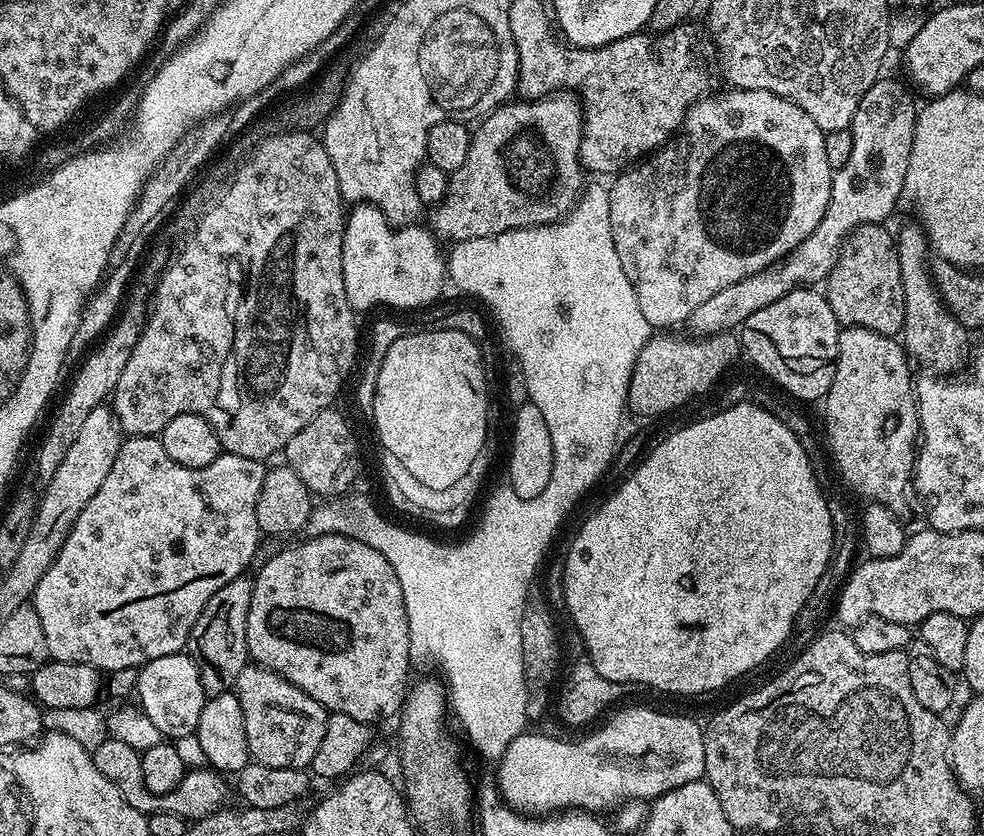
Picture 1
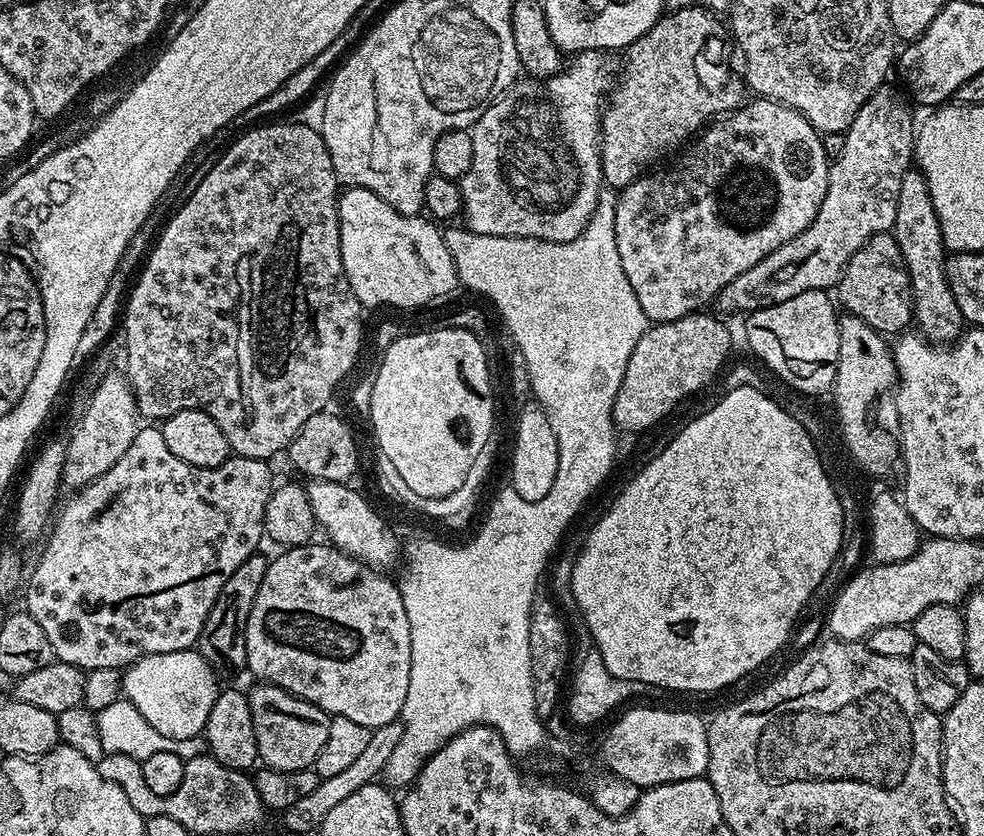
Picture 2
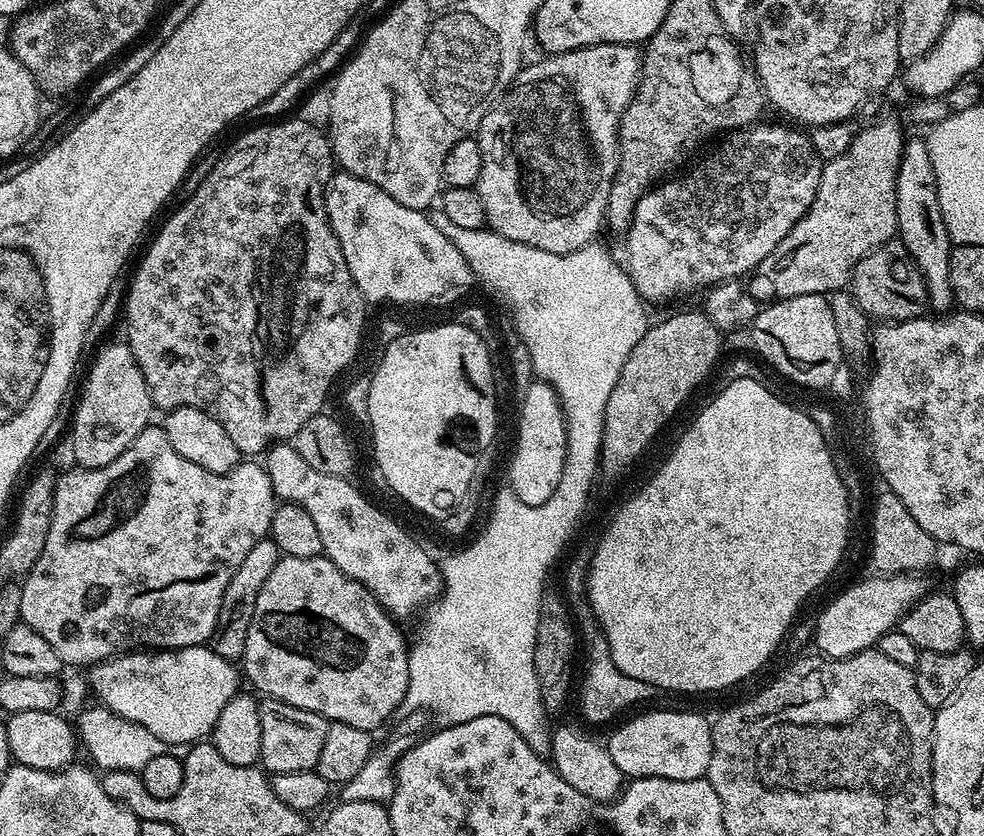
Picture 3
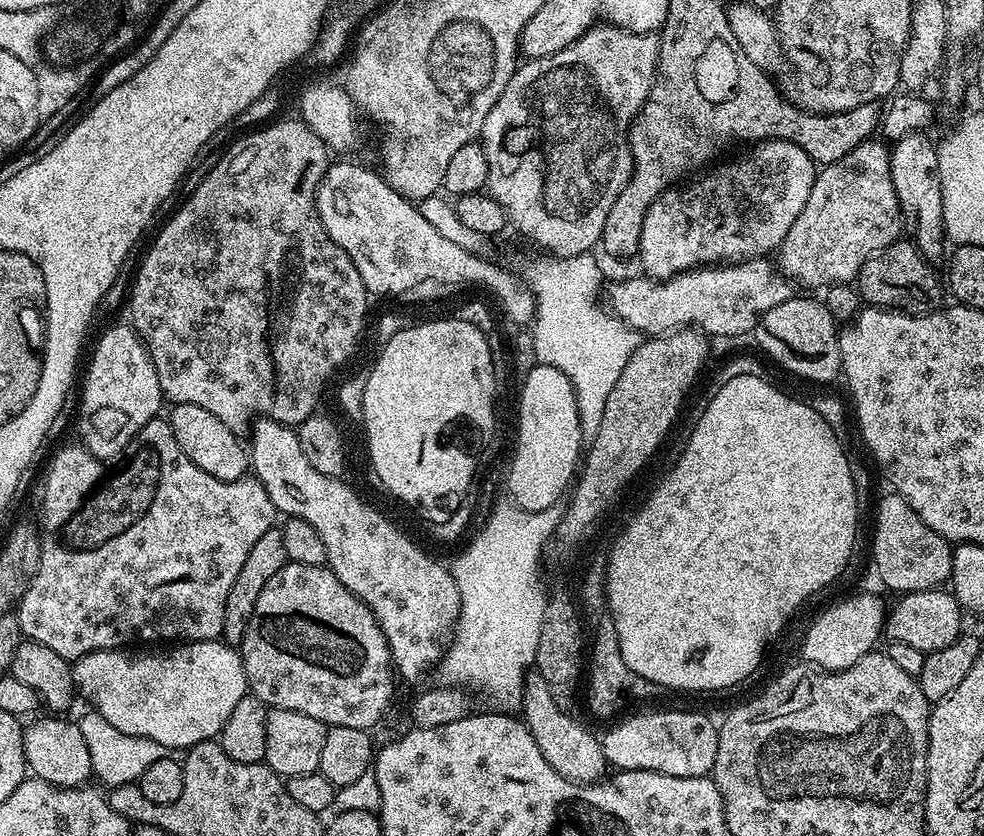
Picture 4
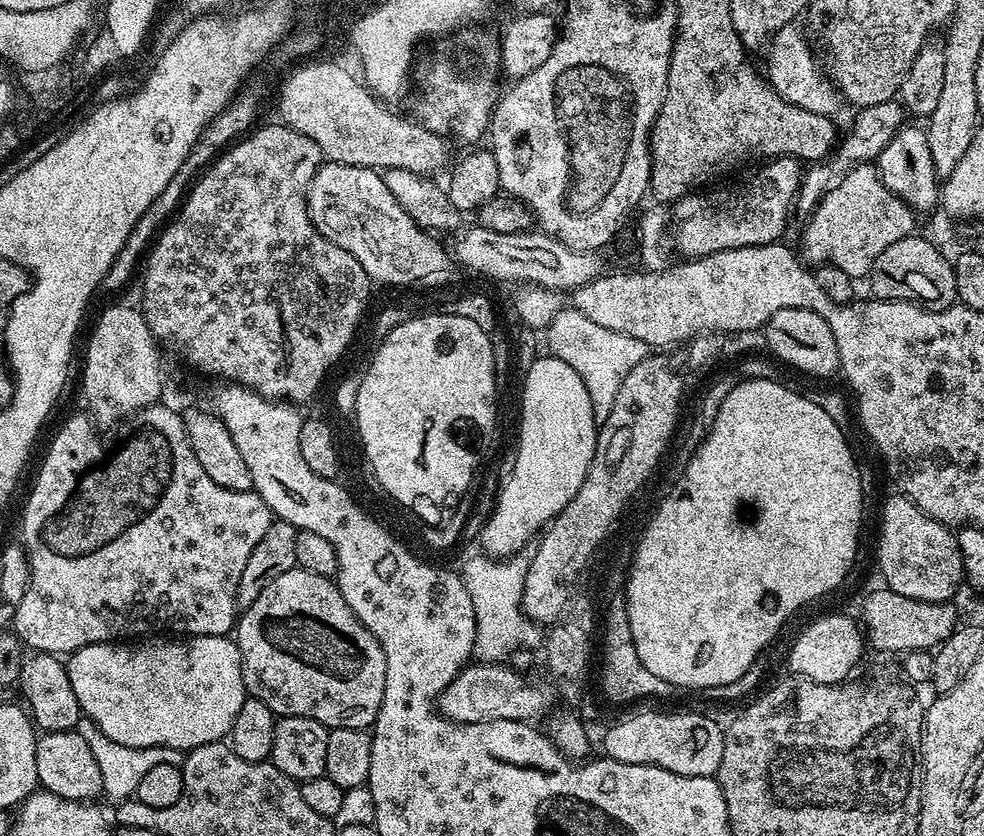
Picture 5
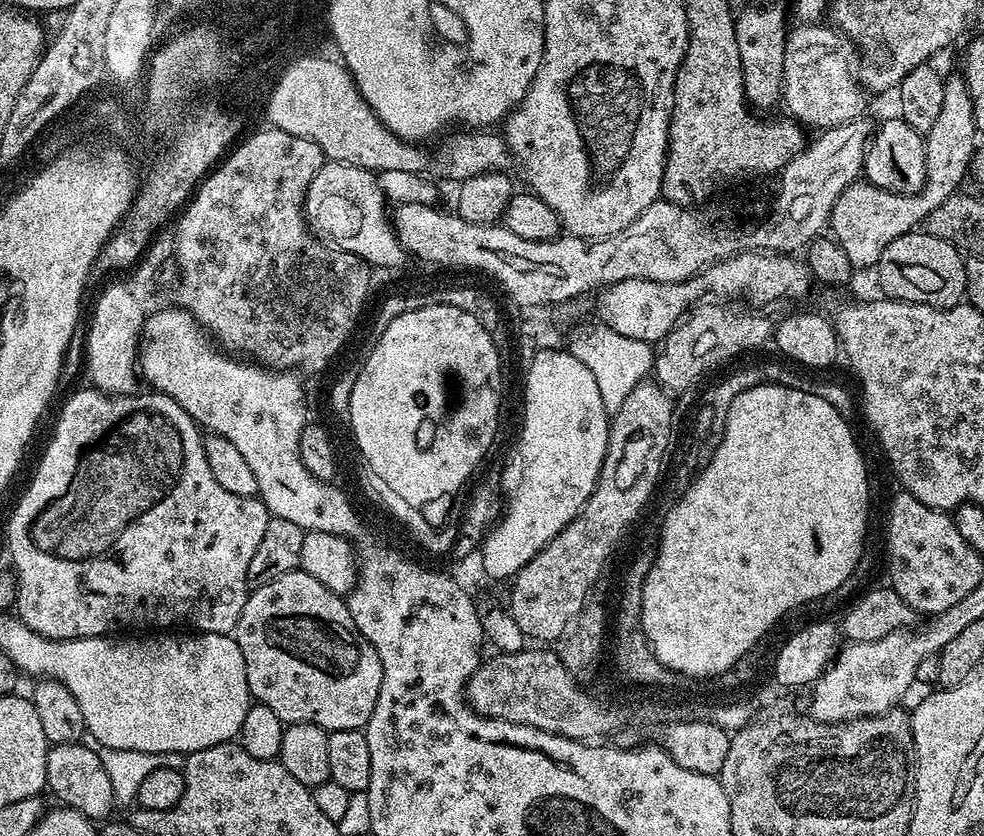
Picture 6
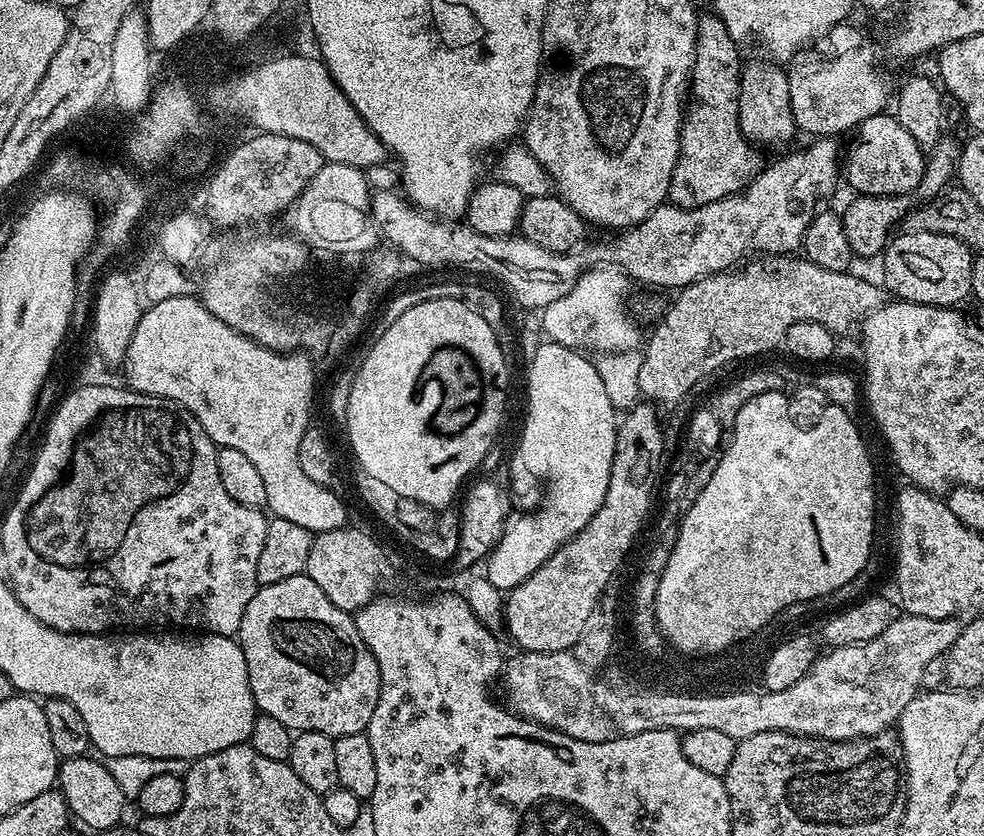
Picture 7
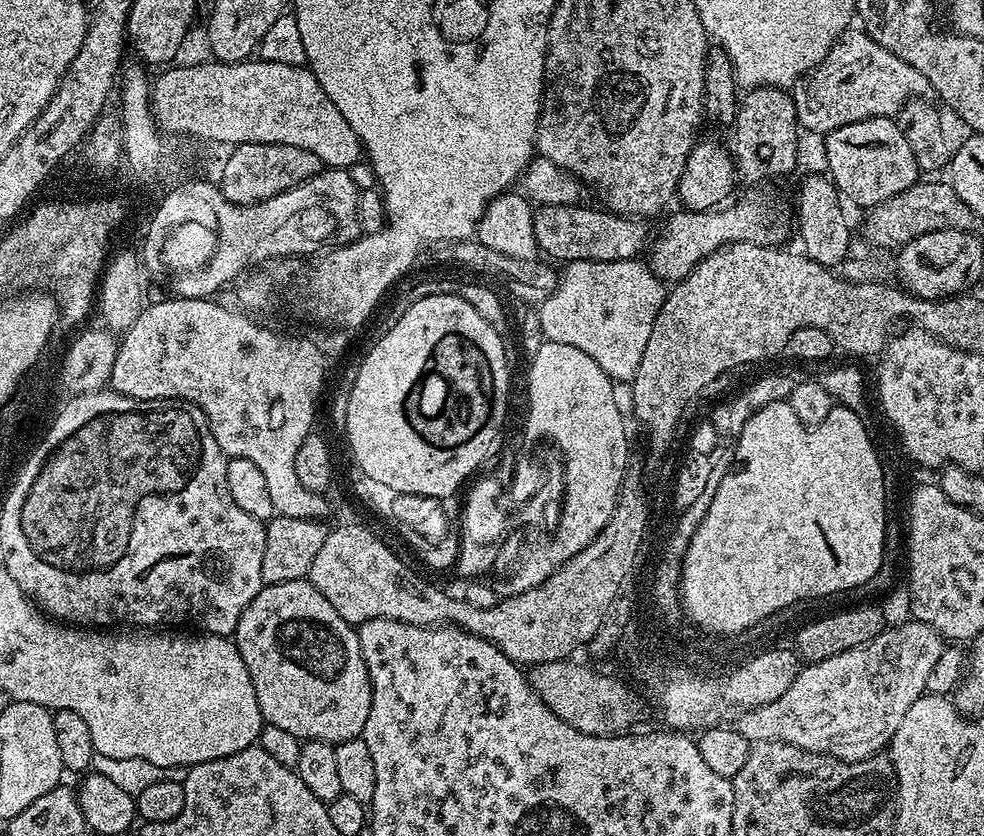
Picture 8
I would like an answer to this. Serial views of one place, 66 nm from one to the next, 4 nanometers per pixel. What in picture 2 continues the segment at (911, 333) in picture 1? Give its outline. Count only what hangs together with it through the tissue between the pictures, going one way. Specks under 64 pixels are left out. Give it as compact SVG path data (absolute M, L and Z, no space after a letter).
M910 170L902 178L891 235L896 237L898 250L910 274L912 318L915 327L920 327L917 328L919 335L933 344L952 343L965 331L966 325L962 310L958 310L958 302L954 302L954 294L950 294L942 226L928 193L926 178L918 170Z

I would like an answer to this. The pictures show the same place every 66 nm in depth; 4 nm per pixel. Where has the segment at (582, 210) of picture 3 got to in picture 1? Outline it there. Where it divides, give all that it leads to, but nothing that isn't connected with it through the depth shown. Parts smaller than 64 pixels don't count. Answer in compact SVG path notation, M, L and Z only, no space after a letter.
M561 90L553 92L551 96L543 96L540 100L517 99L515 101L516 104L512 103L505 102L493 108L487 116L483 117L475 125L477 128L474 128L472 132L470 154L466 154L466 162L462 162L460 169L449 175L448 189L442 198L442 202L431 209L432 224L430 223L430 231L437 241L445 242L444 240L448 240L447 242L455 242L458 240L469 240L470 238L490 238L494 234L506 234L506 230L555 224L557 220L563 220L572 211L572 207L576 205L577 200L579 200L581 191L586 184L586 179L584 180L586 172L580 162L580 138L584 135L581 101L571 91Z

